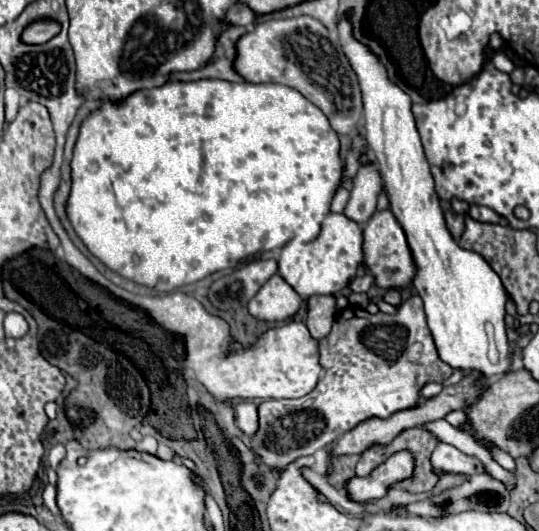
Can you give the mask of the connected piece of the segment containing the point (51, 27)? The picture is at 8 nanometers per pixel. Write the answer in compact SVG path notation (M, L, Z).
M42 18L42 20L34 20L32 24L28 24L20 40L24 44L44 44L44 42L50 42L56 34L60 34L60 22L52 18Z

